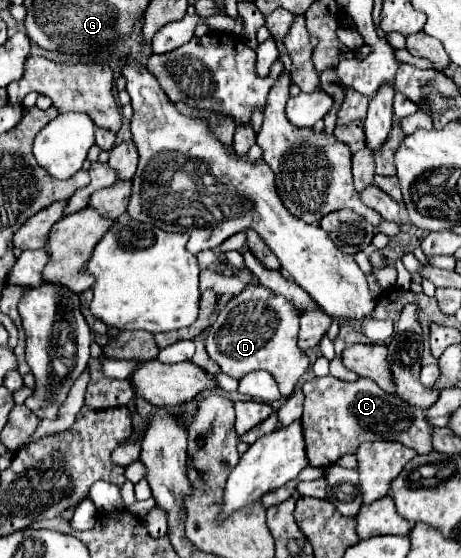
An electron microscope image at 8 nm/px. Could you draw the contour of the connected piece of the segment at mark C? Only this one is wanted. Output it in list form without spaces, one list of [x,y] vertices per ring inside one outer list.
[[[334,376],[312,378],[302,386],[306,396],[302,428],[306,442],[306,456],[310,466],[328,468],[342,456],[354,454],[358,444],[368,440],[394,440],[418,454],[428,454],[432,426],[424,418],[422,408],[414,408],[394,394],[384,392],[374,380],[358,378],[354,382],[336,380]]]

